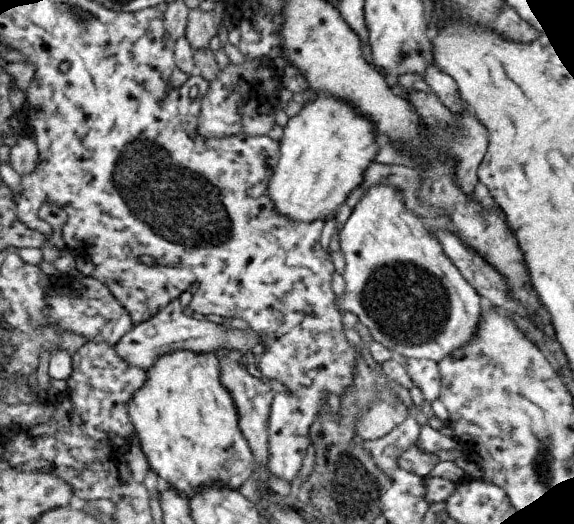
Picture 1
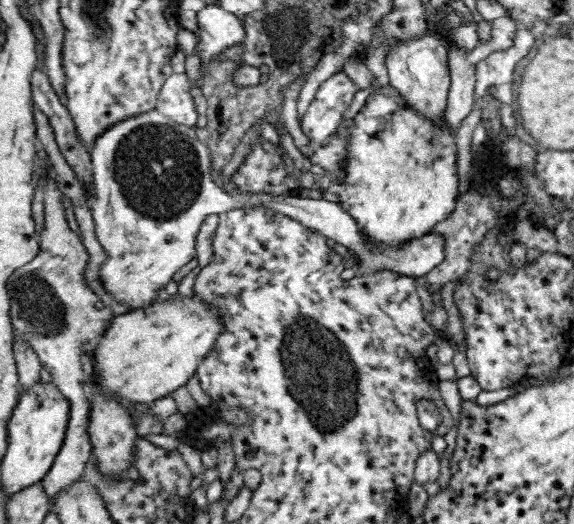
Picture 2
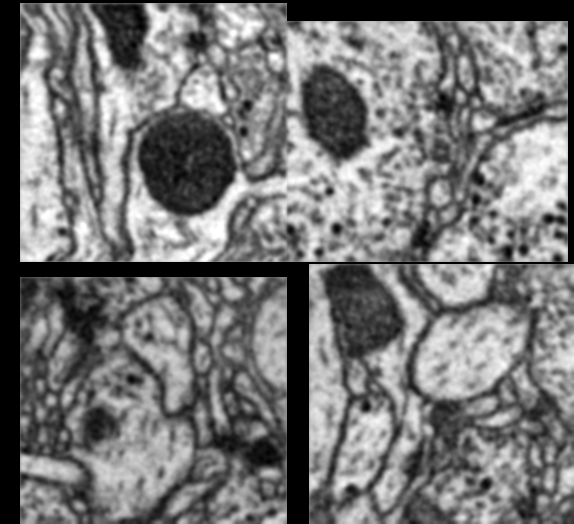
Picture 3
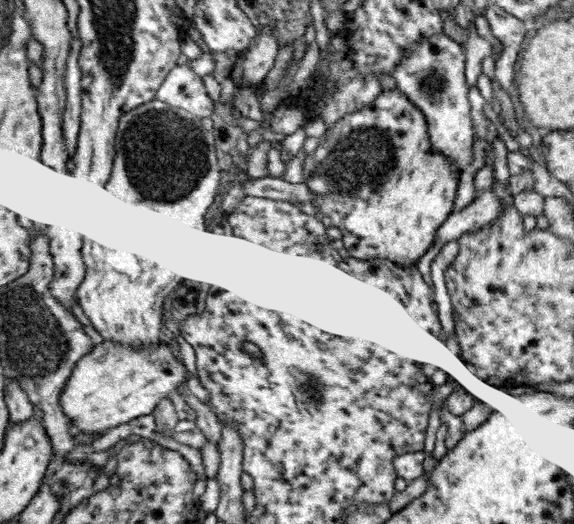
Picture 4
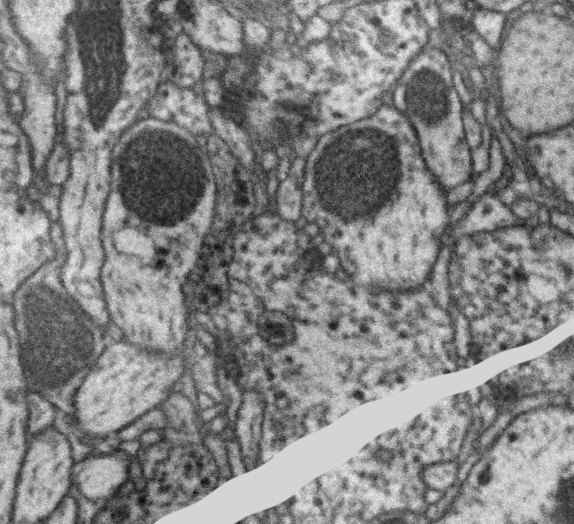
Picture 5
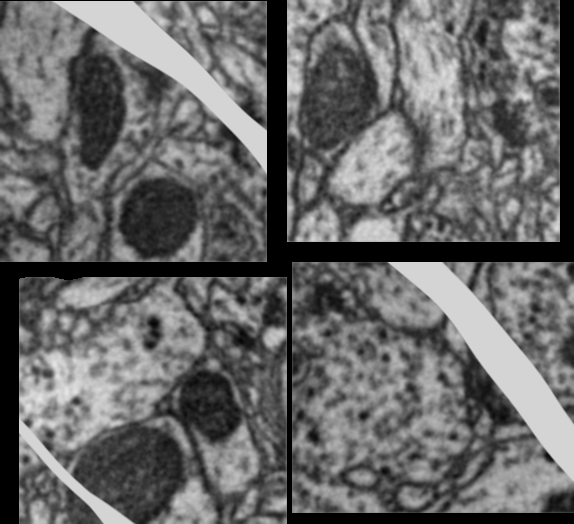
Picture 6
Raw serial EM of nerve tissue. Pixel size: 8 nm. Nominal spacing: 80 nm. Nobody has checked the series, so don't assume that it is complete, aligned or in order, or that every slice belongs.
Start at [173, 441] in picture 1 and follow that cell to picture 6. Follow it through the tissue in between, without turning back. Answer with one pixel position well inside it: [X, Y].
[132, 504]

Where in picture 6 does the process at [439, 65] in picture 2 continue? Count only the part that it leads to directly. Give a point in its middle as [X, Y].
[210, 398]

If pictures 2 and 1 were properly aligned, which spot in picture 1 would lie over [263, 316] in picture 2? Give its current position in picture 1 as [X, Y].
[247, 222]

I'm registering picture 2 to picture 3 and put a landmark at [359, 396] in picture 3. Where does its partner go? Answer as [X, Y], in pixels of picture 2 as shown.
[28, 398]

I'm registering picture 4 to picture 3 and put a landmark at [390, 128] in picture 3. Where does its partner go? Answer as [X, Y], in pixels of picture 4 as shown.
[369, 404]

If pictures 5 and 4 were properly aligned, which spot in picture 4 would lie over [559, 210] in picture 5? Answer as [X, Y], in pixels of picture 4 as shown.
[560, 206]

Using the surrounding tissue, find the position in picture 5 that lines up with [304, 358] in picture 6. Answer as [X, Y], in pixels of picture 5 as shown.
[290, 325]

